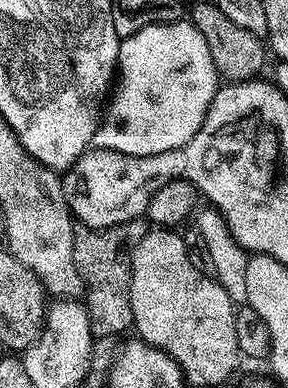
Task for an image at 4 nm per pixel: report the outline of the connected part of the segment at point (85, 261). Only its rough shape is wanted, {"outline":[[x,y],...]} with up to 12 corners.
{"outline":[[141,218],[76,227],[73,259],[94,339],[133,325],[131,256]]}

